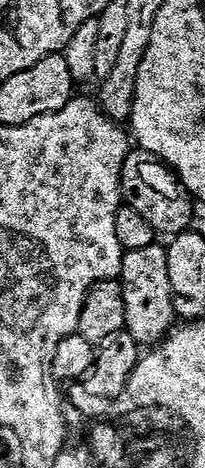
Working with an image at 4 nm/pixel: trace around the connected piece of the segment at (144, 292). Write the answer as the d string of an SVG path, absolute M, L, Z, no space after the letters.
M153 243L146 247L134 247L120 258L120 276L124 286L122 299L126 303L124 329L134 340L151 347L164 340L177 320L170 291L170 271L166 263L167 248L163 244Z

